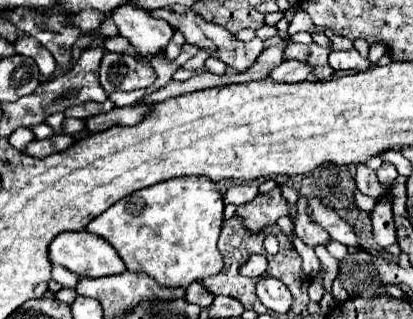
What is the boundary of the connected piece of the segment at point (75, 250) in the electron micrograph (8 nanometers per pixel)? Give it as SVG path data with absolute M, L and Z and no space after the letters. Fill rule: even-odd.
M89 231L59 233L49 245L49 261L79 277L107 277L125 271L117 251Z

